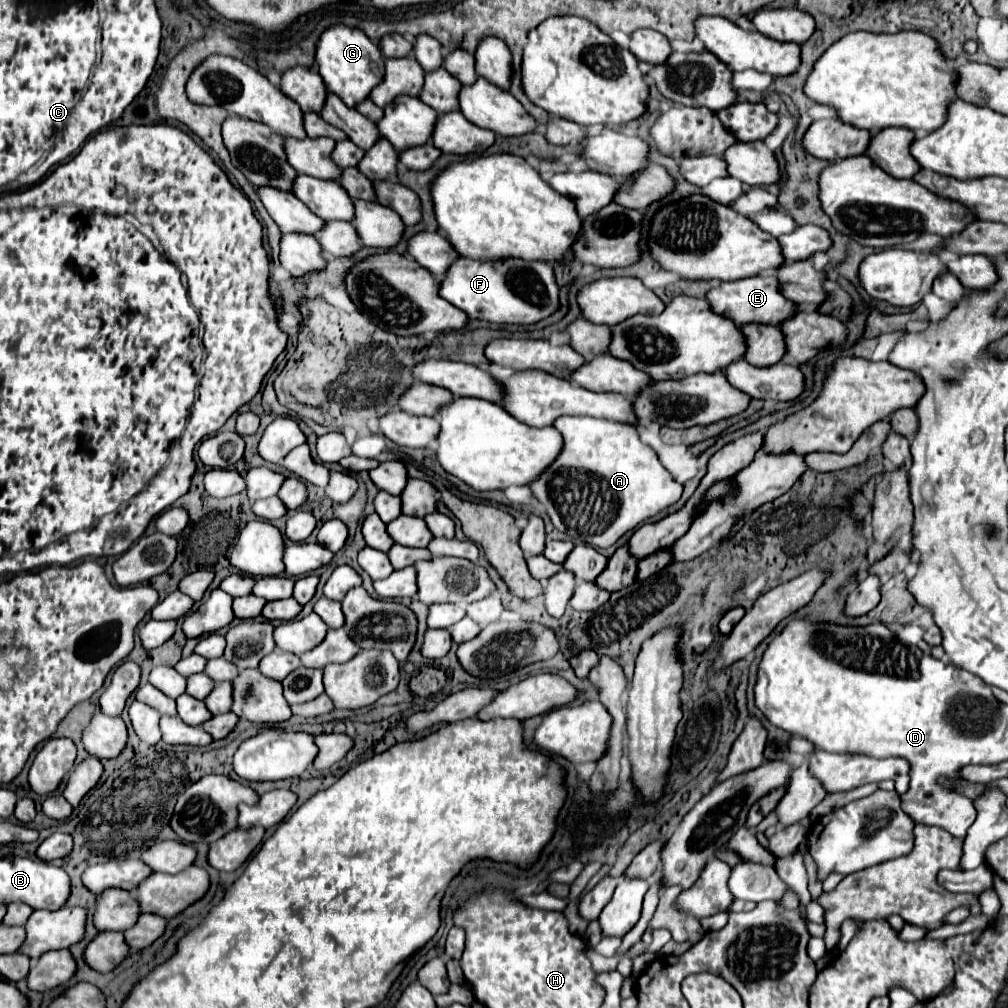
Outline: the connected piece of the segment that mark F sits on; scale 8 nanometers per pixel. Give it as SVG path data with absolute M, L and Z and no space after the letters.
M456 258L440 280L438 294L468 314L498 324L532 324L550 316L558 308L558 286L552 266L542 260L500 258L470 260Z

